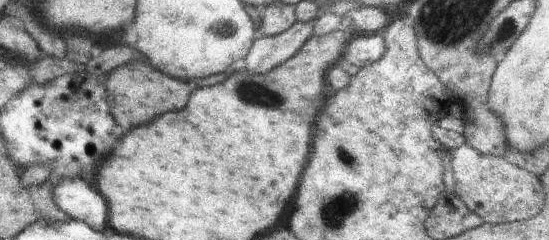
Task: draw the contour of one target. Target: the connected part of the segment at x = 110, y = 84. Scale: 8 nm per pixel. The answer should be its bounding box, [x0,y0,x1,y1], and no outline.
[104,61,191,132]

